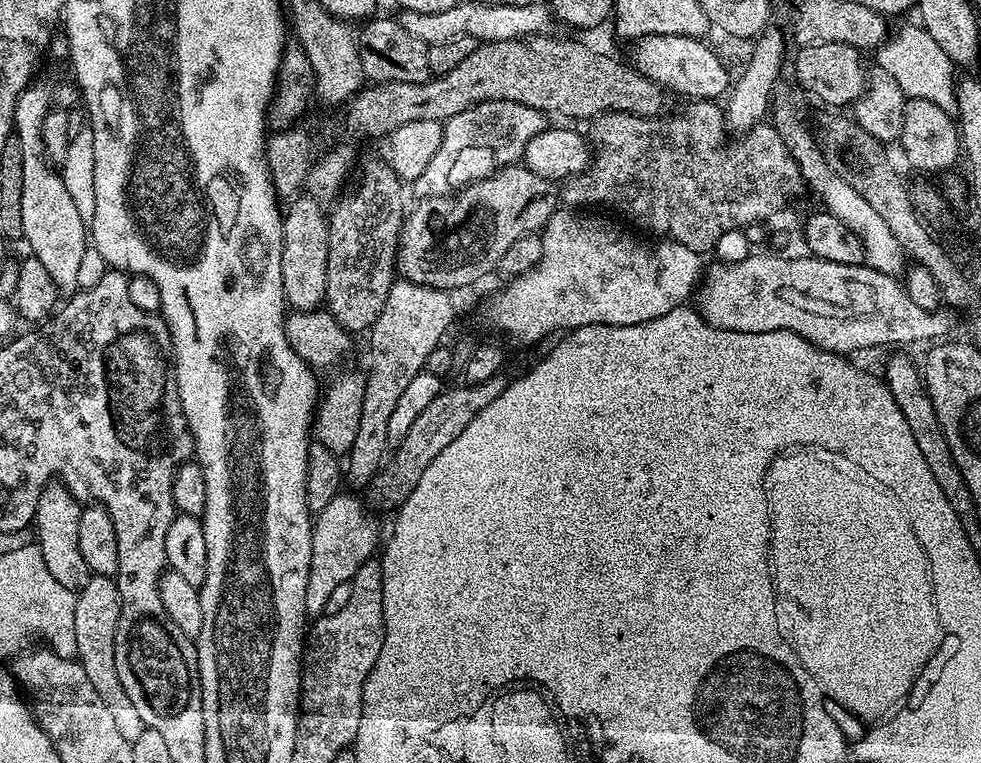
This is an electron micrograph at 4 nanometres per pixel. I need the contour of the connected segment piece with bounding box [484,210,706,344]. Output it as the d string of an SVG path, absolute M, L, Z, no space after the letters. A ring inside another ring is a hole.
M557 210L557 212L552 215L552 217L548 220L547 224L545 224L542 229L542 235L540 236L540 241L542 242L542 258L538 258L538 262L536 264L533 264L527 272L521 272L520 275L511 277L511 279L509 279L507 283L505 283L508 285L505 286L504 292L496 292L493 294L492 297L489 298L488 305L486 305L484 308L484 316L488 320L492 320L493 326L496 327L498 331L505 332L505 334L508 335L510 339L517 340L517 342L520 344L536 344L539 342L539 340L546 339L547 336L551 334L551 332L557 331L556 333L559 333L561 330L571 330L573 328L581 328L582 326L590 326L591 324L605 324L606 326L634 326L638 322L650 322L654 318L662 318L662 314L670 314L670 310L685 307L685 305L687 305L689 301L691 301L688 300L691 298L691 296L693 299L694 293L697 291L698 285L700 284L702 277L705 275L706 272L706 265L704 266L705 257L701 255L701 253L690 250L689 248L687 248L686 246L682 246L681 244L675 244L673 240L666 239L661 239L659 243L657 243L660 244L657 246L657 248L647 248L647 246L644 245L642 241L635 240L635 238L631 236L631 234L633 235L631 231L628 231L629 233L623 232L622 229L615 228L615 226L612 225L610 221L603 220L603 218L600 216L584 215L588 214L581 214L579 211L576 210Z

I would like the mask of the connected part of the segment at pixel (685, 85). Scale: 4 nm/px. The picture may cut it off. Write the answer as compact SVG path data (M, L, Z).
M643 36L634 44L634 67L647 80L663 86L669 93L677 92L680 96L688 96L684 98L689 101L719 101L730 88L728 68L716 57L715 50L704 43L708 42L695 36Z

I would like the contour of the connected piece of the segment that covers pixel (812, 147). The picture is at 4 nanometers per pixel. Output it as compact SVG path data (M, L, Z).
M780 100L777 104L775 101L770 112L770 123L778 130L782 142L788 148L788 154L794 158L805 181L810 188L816 191L817 196L824 203L821 205L827 212L834 214L834 218L838 218L838 222L846 222L846 226L850 226L850 230L854 230L854 234L858 234L858 238L862 238L864 264L887 276L899 277L905 271L906 257L902 246L898 246L898 238L894 238L894 234L890 231L890 226L886 226L882 214L877 214L870 207L870 202L866 202L866 198L862 198L862 194L858 194L858 190L854 190L854 186L850 186L850 182L846 182L837 172L830 170L813 129L811 132L807 122L804 121L803 110L792 100Z

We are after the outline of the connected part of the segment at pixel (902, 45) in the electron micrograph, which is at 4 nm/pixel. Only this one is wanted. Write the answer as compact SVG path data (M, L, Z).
M919 23L904 24L900 29L893 31L888 39L875 49L875 67L886 70L898 86L902 86L908 100L925 100L934 102L934 106L942 106L942 110L956 112L956 85L958 76L955 76L952 59L926 34L926 30Z

